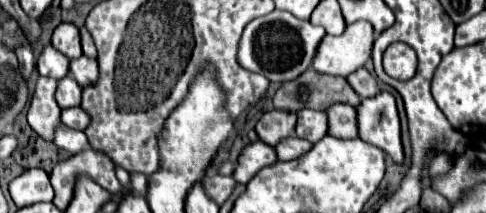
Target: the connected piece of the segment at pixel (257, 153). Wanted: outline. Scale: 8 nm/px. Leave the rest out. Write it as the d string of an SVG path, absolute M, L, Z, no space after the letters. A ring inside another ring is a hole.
M256 141L256 143L250 143L240 159L238 159L238 167L234 171L234 177L238 183L248 183L262 167L268 167L268 165L274 165L278 159L276 159L276 149L262 143L262 141Z

